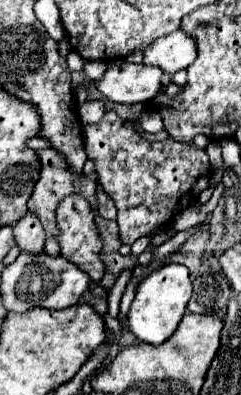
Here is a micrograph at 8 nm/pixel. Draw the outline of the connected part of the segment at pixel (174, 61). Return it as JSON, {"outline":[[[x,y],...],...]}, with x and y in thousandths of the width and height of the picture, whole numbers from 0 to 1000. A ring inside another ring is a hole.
{"outline":[[[751,71],[643,101],[627,111],[627,122],[610,122],[593,132],[593,157],[602,162],[635,162],[676,172],[685,192],[676,208],[710,208],[710,192],[759,172],[776,172],[809,142],[817,142],[817,122],[809,122],[809,101],[793,101],[793,91],[776,91],[776,81],[759,81]]]}

